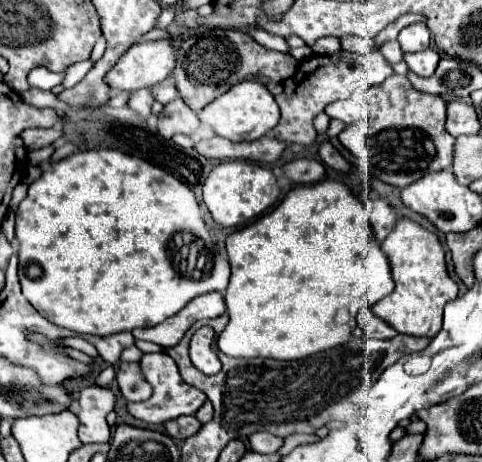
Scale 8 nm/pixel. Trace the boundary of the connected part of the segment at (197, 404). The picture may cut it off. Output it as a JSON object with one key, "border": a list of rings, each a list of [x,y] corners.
{"border":[[[165,352],[143,354],[139,364],[142,374],[152,386],[153,394],[145,402],[129,402],[127,410],[129,410],[131,416],[135,416],[135,418],[139,418],[147,424],[163,424],[163,422],[173,420],[173,418],[183,416],[183,414],[195,414],[205,404],[207,396],[201,390],[197,390],[197,388],[189,386],[187,382],[183,382],[173,358],[167,356]]]}

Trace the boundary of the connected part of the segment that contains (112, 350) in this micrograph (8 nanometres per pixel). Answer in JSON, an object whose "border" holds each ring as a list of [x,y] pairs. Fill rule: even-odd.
{"border":[[[127,332],[127,334],[113,334],[113,336],[107,336],[107,338],[95,338],[95,336],[87,334],[87,336],[83,336],[83,338],[85,338],[87,342],[91,342],[91,344],[97,348],[99,356],[101,356],[105,362],[109,362],[109,364],[115,364],[115,362],[119,360],[119,354],[121,354],[125,348],[129,348],[129,346],[135,344],[135,338],[133,338],[131,332]]]}

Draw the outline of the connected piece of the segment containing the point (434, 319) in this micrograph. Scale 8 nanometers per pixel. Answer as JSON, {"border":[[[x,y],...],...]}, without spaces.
{"border":[[[397,214],[397,222],[381,242],[381,250],[389,258],[395,290],[377,302],[373,312],[401,334],[433,338],[441,330],[443,306],[457,296],[457,284],[447,272],[445,252],[439,238],[411,218]]]}

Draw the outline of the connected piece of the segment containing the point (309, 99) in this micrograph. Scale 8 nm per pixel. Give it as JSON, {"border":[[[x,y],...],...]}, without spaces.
{"border":[[[403,14],[399,16],[395,22],[391,22],[387,26],[387,30],[381,30],[375,38],[375,52],[359,56],[359,58],[351,58],[351,52],[347,50],[339,50],[331,56],[311,56],[307,58],[303,64],[317,64],[313,66],[309,72],[299,72],[291,78],[287,78],[285,84],[285,98],[277,98],[277,104],[281,108],[281,122],[271,130],[271,134],[277,140],[283,140],[287,144],[301,144],[301,146],[311,146],[315,144],[317,138],[317,130],[313,126],[313,120],[317,114],[323,112],[323,108],[339,98],[347,98],[349,92],[357,90],[357,88],[371,88],[379,82],[383,82],[385,78],[389,78],[393,74],[393,68],[389,66],[389,62],[385,60],[385,56],[381,54],[381,46],[389,40],[395,40],[401,26],[409,26],[411,22],[419,22],[423,20],[423,16],[419,14]]]}

